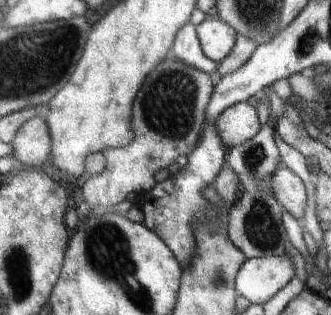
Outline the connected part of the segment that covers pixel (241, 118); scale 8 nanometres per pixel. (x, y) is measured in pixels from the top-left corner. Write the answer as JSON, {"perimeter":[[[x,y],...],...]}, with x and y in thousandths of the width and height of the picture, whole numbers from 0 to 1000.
{"perimeter":[[[719,324],[656,378],[656,413],[686,476],[752,451],[785,422],[789,397],[773,349],[749,324]]]}

